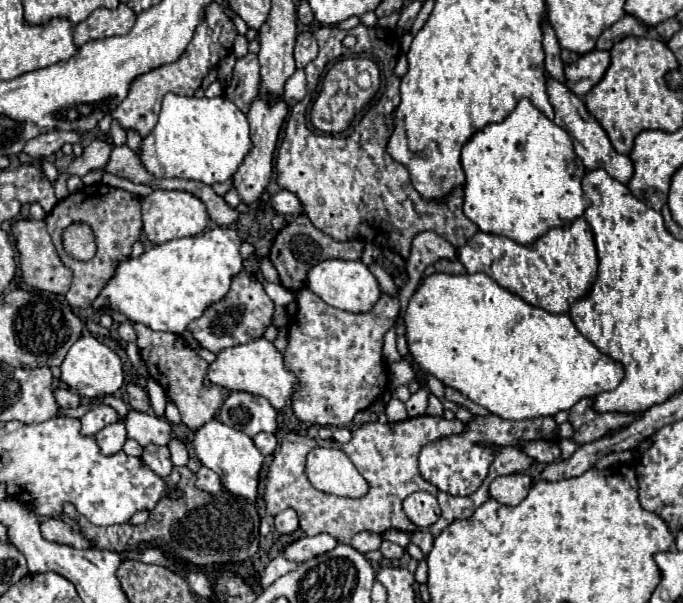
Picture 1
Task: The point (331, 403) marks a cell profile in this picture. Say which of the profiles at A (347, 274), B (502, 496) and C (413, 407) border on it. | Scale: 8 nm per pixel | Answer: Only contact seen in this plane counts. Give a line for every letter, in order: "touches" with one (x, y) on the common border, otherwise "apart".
A: touches (338, 307)
B: apart
C: apart

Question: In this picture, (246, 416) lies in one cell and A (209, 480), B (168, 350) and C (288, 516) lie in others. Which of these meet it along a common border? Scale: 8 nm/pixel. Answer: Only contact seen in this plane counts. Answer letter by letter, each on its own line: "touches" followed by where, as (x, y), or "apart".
A: apart
B: touches (222, 403)
C: apart

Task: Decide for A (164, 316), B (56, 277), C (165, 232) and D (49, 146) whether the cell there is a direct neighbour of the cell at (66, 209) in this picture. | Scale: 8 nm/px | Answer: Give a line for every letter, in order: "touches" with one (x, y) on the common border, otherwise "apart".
A: touches (108, 279)
B: touches (59, 255)
C: touches (141, 218)
D: apart

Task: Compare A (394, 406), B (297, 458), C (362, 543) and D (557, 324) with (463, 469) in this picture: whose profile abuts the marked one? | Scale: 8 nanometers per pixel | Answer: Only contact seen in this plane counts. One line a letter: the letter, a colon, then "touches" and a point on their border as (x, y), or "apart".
A: apart
B: touches (480, 483)
C: apart
D: touches (520, 419)

